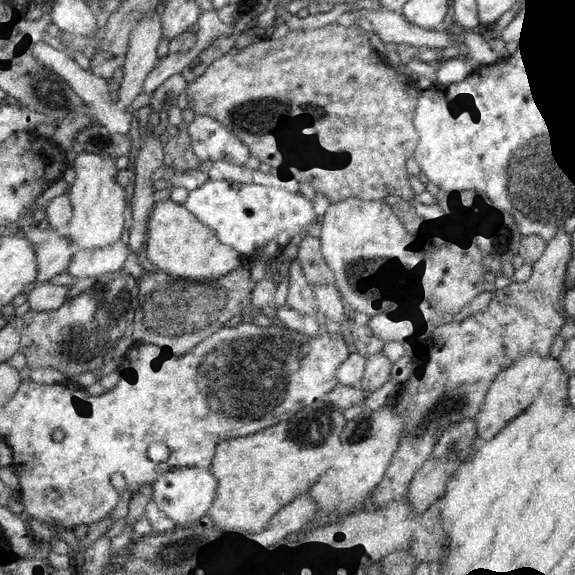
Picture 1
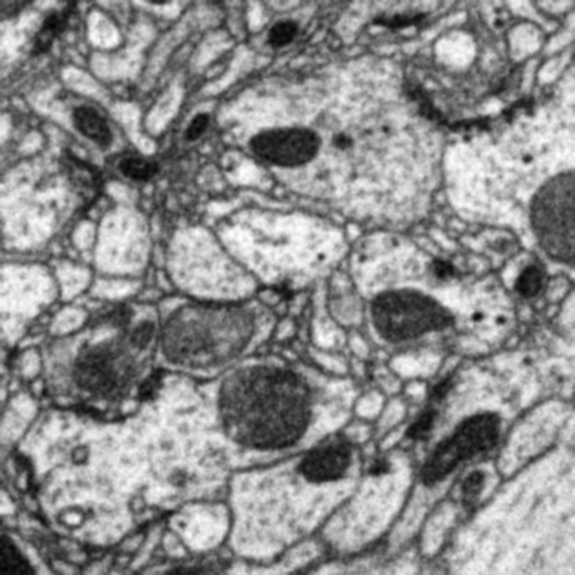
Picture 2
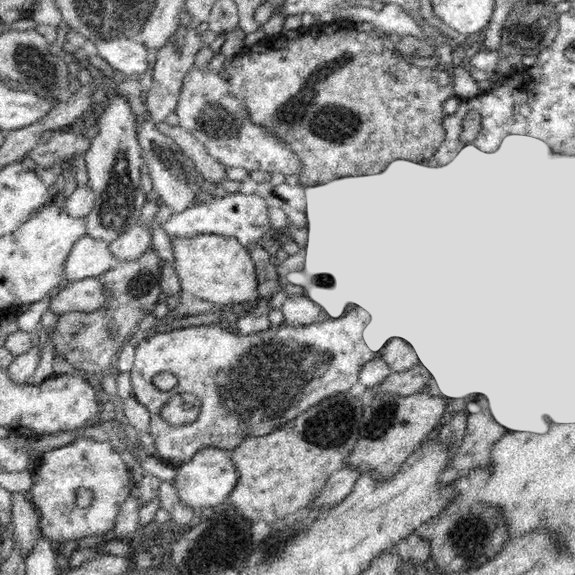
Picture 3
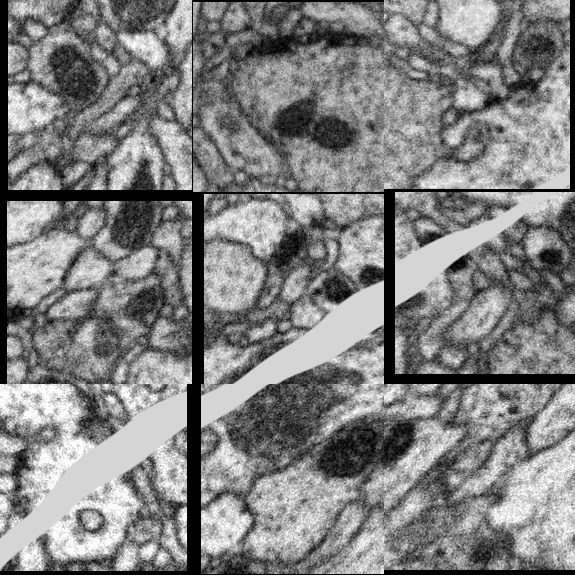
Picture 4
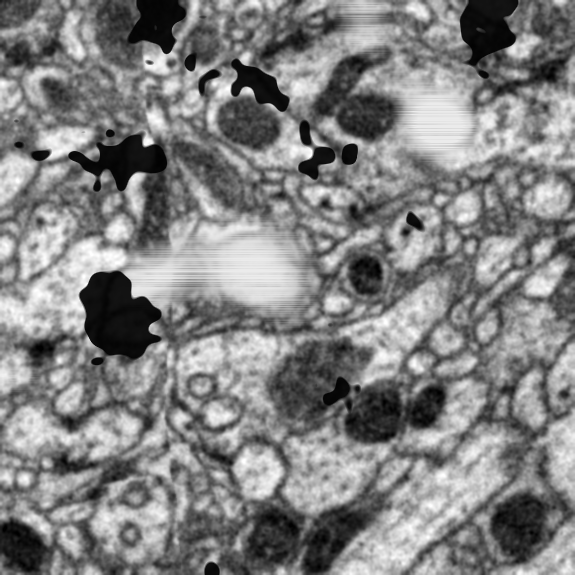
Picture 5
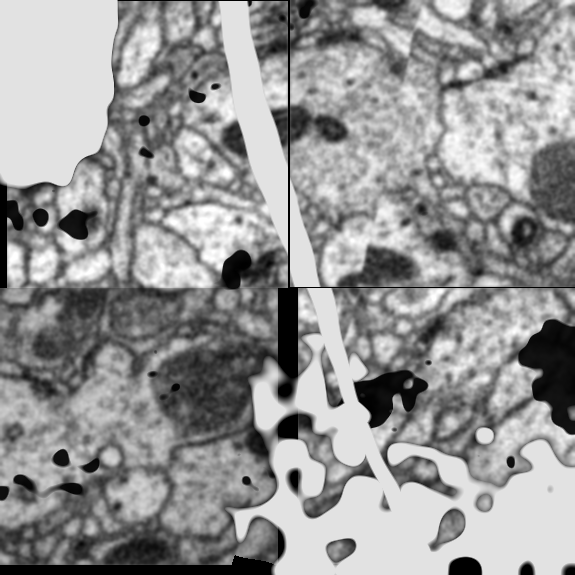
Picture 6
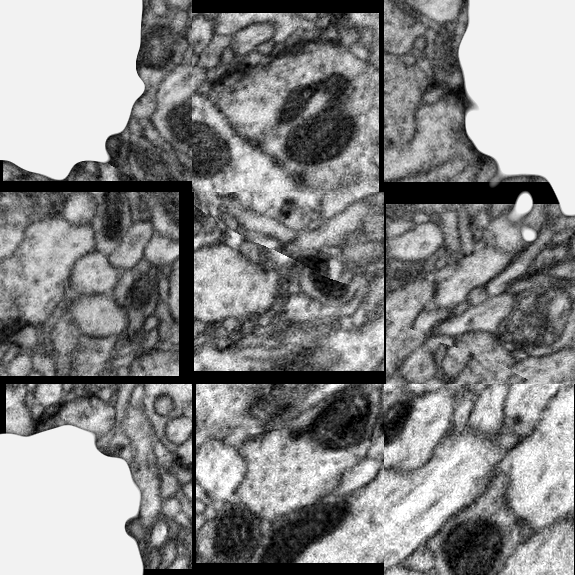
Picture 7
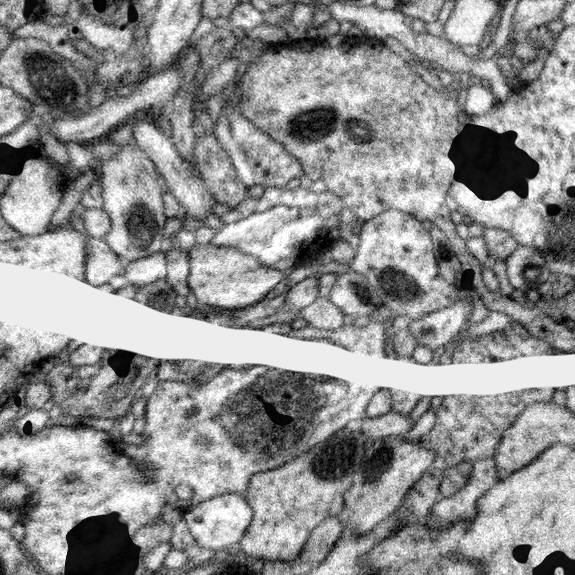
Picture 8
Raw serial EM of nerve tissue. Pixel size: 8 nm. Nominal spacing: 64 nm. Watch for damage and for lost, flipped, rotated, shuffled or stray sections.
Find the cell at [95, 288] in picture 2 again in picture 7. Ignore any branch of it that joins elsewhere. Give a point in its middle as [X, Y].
[133, 250]

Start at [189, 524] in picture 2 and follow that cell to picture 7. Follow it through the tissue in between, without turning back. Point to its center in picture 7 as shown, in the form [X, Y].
[218, 469]

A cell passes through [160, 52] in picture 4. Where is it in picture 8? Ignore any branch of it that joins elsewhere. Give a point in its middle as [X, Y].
[118, 40]

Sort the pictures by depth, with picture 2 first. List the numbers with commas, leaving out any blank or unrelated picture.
2, 1, 6, 8, 4, 3, 5, 7

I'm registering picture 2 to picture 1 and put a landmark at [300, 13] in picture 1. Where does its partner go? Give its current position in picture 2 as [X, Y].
[333, 44]

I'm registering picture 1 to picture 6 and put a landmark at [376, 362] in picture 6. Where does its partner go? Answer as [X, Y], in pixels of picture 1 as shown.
[373, 378]

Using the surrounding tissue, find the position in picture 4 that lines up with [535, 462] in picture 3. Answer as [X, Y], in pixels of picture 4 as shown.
[555, 482]

